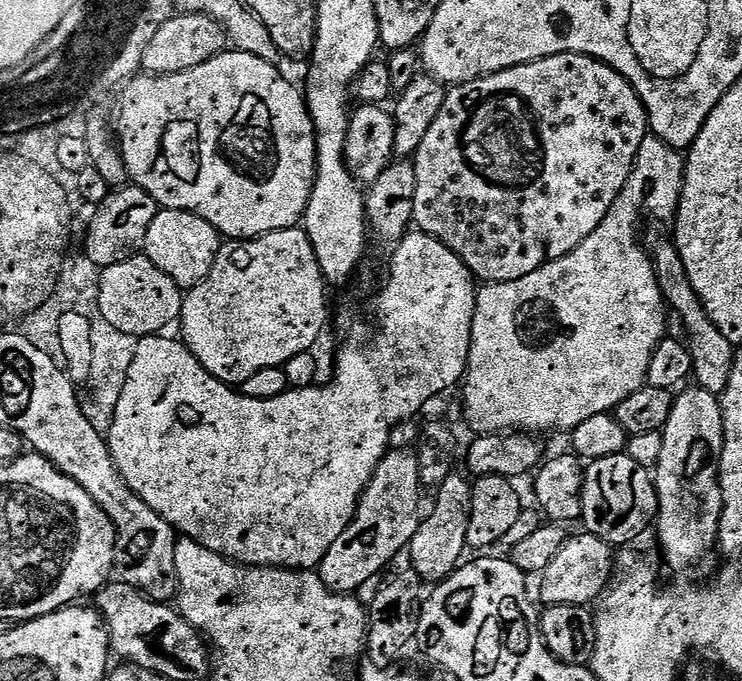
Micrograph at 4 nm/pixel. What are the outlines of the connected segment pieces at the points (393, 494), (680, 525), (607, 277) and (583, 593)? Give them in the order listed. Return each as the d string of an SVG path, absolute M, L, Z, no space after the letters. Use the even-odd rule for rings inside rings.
M389 450L382 458L378 470L374 470L374 478L368 483L362 494L350 526L346 526L346 530L342 530L342 535L335 540L334 546L330 546L330 550L326 550L326 554L318 566L318 571L322 582L326 582L326 586L331 592L356 594L364 582L369 581L375 575L381 575L384 572L383 568L399 552L403 553L411 544L414 534L418 534L418 526L422 519L422 508L420 512L420 492L422 493L420 462L411 451L408 452Z
M699 386L685 387L672 401L670 418L662 433L662 458L654 469L656 493L660 510L654 532L660 535L664 560L672 568L692 568L708 551L715 549L720 535L720 516L724 499L720 489L720 459L724 453L724 419L717 393Z
M649 135L642 138L642 146L636 155L636 161L632 167L630 178L622 190L622 194L610 206L606 218L570 254L566 254L557 260L551 260L549 264L542 265L534 274L526 274L526 278L518 278L514 282L502 282L501 284L485 283L476 293L476 309L474 310L474 322L472 323L472 345L468 355L468 370L464 373L462 389L464 388L464 416L468 424L476 434L504 434L509 430L523 430L528 434L541 434L551 428L565 428L571 430L578 427L586 418L594 418L594 414L603 412L611 413L625 398L630 398L634 390L642 390L648 383L648 371L650 370L650 358L654 358L654 350L666 339L664 327L668 324L669 313L666 311L664 295L658 290L658 278L654 274L652 259L644 250L641 236L642 223L640 215L649 212L651 219L656 222L672 222L676 219L676 211L680 205L680 195L684 185L685 157L681 149L672 148L662 138Z
M587 534L573 535L554 554L554 562L546 566L542 573L544 581L540 584L540 596L545 605L549 604L582 604L591 605L599 600L609 580L614 575L613 545L602 542Z

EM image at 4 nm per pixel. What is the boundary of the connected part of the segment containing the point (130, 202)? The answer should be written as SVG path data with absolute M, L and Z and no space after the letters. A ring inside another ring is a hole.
M129 186L109 191L108 197L93 211L96 213L93 214L92 221L88 224L88 237L85 238L84 248L82 248L83 255L88 256L90 262L97 264L101 270L114 266L118 262L126 262L143 249L146 242L146 230L150 230L150 222L154 222L160 210L161 207L156 200L150 198L150 194L146 194L146 190L141 188Z

